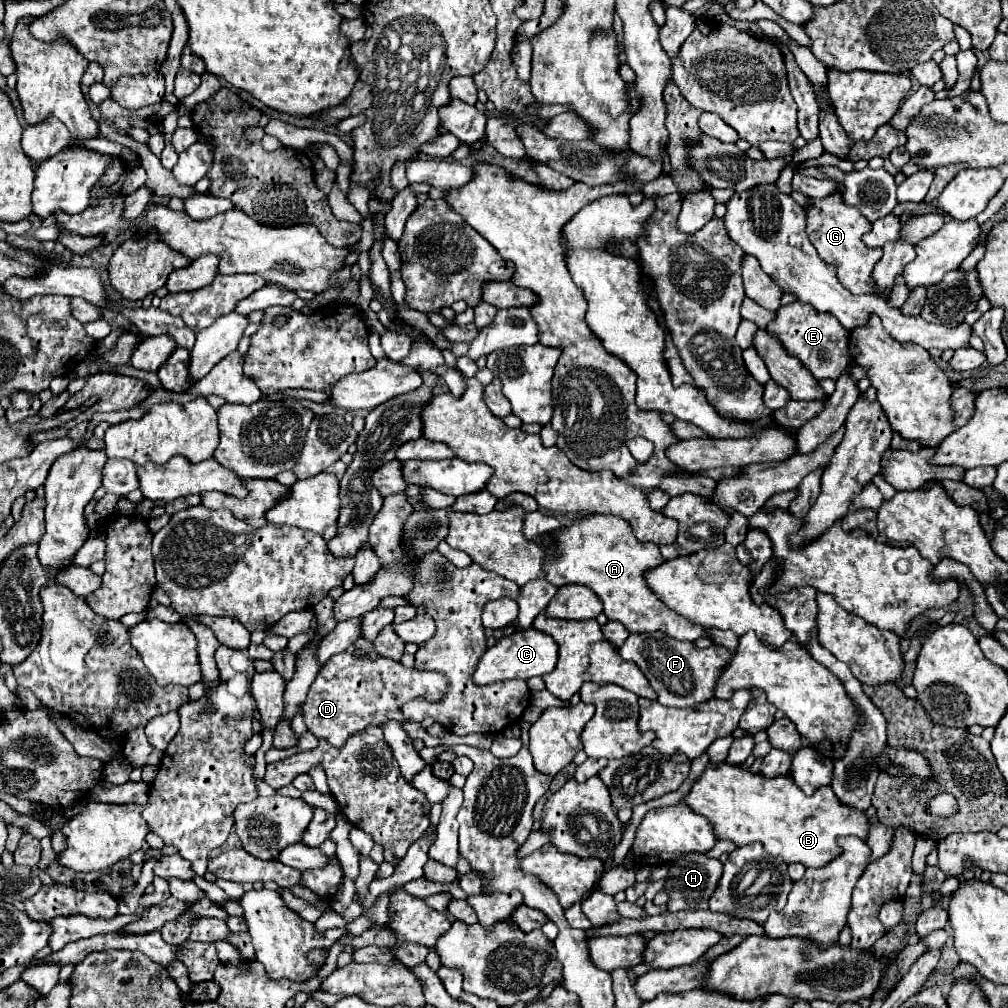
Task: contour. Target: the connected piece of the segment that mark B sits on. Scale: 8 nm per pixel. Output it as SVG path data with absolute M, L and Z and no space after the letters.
M728 761L708 763L682 801L710 819L718 839L730 839L736 847L758 841L772 857L806 867L822 867L834 859L840 853L836 845L838 837L858 835L866 839L868 833L864 811L842 805L830 787L820 787L812 795L804 795L788 775L768 779L766 775L752 773L750 767L744 769Z

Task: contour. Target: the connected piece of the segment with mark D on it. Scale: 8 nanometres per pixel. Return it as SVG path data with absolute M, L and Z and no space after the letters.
M366 639L356 641L346 651L332 655L332 659L320 669L316 675L306 703L302 707L304 723L306 727L318 737L326 739L334 747L342 747L344 741L356 733L362 731L368 725L382 725L388 719L402 721L406 733L412 739L422 739L428 747L436 745L466 744L482 750L490 750L493 736L490 734L470 734L458 736L448 732L443 737L430 737L420 723L410 723L402 717L400 707L414 699L414 697L426 697L428 701L436 701L446 693L446 679L440 673L432 671L418 671L418 669L406 669L398 661L380 657L372 643Z

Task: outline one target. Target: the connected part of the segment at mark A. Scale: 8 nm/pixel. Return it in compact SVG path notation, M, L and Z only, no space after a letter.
M588 515L582 519L576 519L570 527L562 527L560 531L556 531L556 535L548 537L548 543L542 547L544 551L544 573L546 573L546 581L550 581L556 587L562 585L584 585L588 589L592 589L600 601L604 603L604 613L610 621L618 621L622 623L630 633L652 633L652 631L664 631L676 639L690 639L696 641L698 637L702 637L706 631L702 627L692 625L690 621L682 619L678 613L674 613L672 609L668 609L646 585L642 573L650 567L656 567L664 561L664 557L660 555L658 547L654 543L640 543L634 535L630 525L614 515Z

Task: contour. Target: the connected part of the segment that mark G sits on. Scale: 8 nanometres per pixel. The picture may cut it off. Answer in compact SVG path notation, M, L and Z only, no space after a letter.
M836 191L836 195L828 195L828 199L810 199L810 205L804 207L808 215L806 231L816 247L818 255L836 267L836 277L840 283L852 291L852 293L874 293L874 281L872 281L872 267L882 257L882 249L866 249L862 235L870 231L872 223L856 211L856 207L848 207L842 199L842 195Z

